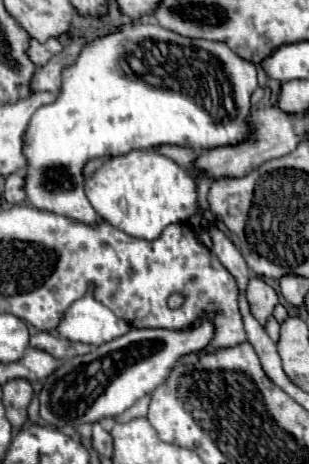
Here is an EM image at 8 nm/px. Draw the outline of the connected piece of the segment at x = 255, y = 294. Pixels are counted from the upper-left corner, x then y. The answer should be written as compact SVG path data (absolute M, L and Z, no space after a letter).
M253 277L247 285L247 301L251 305L251 315L265 327L267 319L273 315L275 305L279 303L277 293L261 279Z

